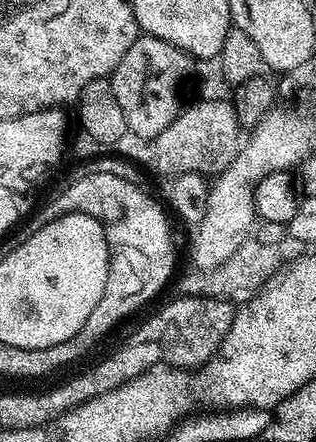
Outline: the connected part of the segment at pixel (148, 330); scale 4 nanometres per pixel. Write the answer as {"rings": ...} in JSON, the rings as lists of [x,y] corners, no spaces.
{"rings":[[[177,296],[174,302],[155,311],[138,328],[136,337],[142,342],[159,344],[161,357],[168,365],[174,368],[197,368],[217,353],[231,328],[234,313],[234,303],[222,298]]]}

